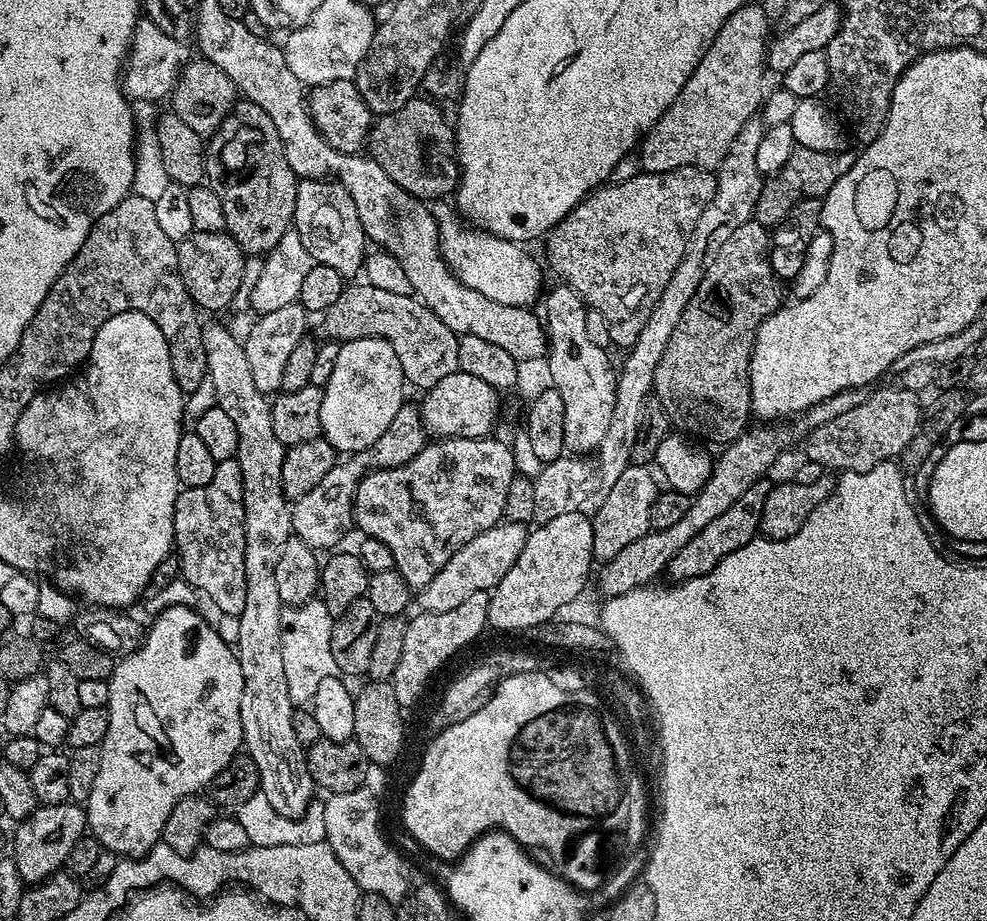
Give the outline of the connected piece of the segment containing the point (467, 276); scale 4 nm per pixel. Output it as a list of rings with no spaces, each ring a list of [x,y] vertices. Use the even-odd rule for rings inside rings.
[[[455,211],[439,213],[440,225],[440,253],[448,268],[466,286],[472,290],[478,290],[478,294],[486,294],[490,302],[502,302],[502,306],[514,306],[515,308],[528,308],[541,295],[540,292],[540,268],[536,265],[527,247],[521,246],[514,240],[503,240],[494,234],[484,231],[483,228],[469,226]]]

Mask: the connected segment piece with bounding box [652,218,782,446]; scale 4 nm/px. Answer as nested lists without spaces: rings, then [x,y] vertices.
[[[751,218],[739,225],[730,238],[711,253],[701,285],[683,311],[654,371],[652,391],[662,402],[669,421],[675,427],[677,424],[681,433],[697,441],[709,440],[712,444],[727,446],[749,427],[748,419],[753,419],[750,362],[754,342],[764,319],[782,304],[780,284],[776,281],[778,272],[774,260],[772,264],[768,257],[768,236],[769,229]]]

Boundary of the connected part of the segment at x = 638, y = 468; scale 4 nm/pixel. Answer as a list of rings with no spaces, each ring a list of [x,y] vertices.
[[[629,464],[619,475],[618,482],[611,487],[600,508],[591,517],[593,524],[593,554],[600,562],[607,562],[620,553],[630,542],[642,538],[652,528],[650,522],[650,506],[654,506],[658,495],[657,477],[648,473],[647,467],[639,464]]]

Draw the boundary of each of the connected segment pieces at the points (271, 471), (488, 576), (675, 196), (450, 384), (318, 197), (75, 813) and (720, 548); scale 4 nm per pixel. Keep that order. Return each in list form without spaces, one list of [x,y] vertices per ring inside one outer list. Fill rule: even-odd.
[[[204,324],[202,330],[202,346],[206,346],[206,362],[208,363],[208,379],[207,383],[214,390],[216,395],[216,407],[226,410],[226,415],[234,422],[234,427],[238,430],[238,450],[236,451],[235,460],[240,463],[242,470],[242,490],[244,491],[244,525],[246,526],[246,606],[242,606],[242,614],[235,621],[236,624],[236,644],[234,640],[234,651],[238,662],[242,666],[242,702],[240,703],[240,717],[242,718],[242,730],[244,731],[243,751],[257,764],[258,774],[260,775],[260,789],[264,797],[270,802],[270,806],[274,806],[274,810],[278,810],[278,814],[282,814],[286,818],[298,819],[304,811],[314,803],[314,785],[312,775],[308,772],[308,762],[306,759],[305,745],[298,742],[298,737],[294,735],[294,718],[292,713],[294,705],[290,698],[290,690],[286,686],[286,669],[282,666],[282,605],[278,598],[278,585],[274,578],[274,570],[278,566],[278,557],[282,554],[282,546],[286,546],[286,542],[293,536],[292,530],[292,509],[290,501],[283,492],[282,484],[282,464],[286,451],[286,447],[278,440],[274,434],[274,423],[271,421],[272,405],[269,397],[262,390],[258,390],[258,386],[254,386],[254,377],[250,366],[246,362],[246,350],[243,343],[227,328],[224,324]]]
[[[501,522],[470,538],[470,542],[466,542],[466,546],[462,546],[462,550],[458,550],[458,554],[454,554],[454,558],[450,558],[450,562],[446,562],[434,578],[430,578],[426,587],[419,589],[419,607],[426,612],[445,612],[454,610],[454,606],[462,606],[470,594],[490,593],[517,561],[526,545],[528,533],[529,529],[523,523]]]
[[[686,166],[673,172],[641,171],[634,178],[626,178],[626,182],[605,183],[547,233],[549,266],[584,299],[589,309],[605,315],[611,324],[610,338],[616,348],[630,349],[642,333],[667,282],[687,252],[698,218],[715,196],[716,175],[707,168]]]
[[[455,372],[442,378],[432,388],[427,389],[424,401],[419,401],[421,422],[427,435],[432,438],[470,438],[482,440],[493,435],[492,427],[500,416],[501,393],[490,382],[474,378],[474,374]]]
[[[331,178],[300,180],[296,185],[292,222],[294,231],[302,238],[302,246],[310,250],[315,263],[330,266],[330,270],[338,270],[338,274],[345,278],[361,275],[366,259],[366,237],[358,218],[358,210],[354,210],[354,198],[346,194],[338,181]]]
[[[79,803],[40,804],[25,820],[15,825],[16,833],[12,836],[10,858],[18,866],[18,874],[25,885],[31,886],[42,882],[50,874],[64,868],[74,842],[85,835],[88,827],[88,813]]]
[[[771,479],[759,480],[757,484],[750,486],[750,490],[746,490],[746,494],[742,494],[742,498],[734,502],[734,506],[730,506],[730,510],[718,514],[714,522],[709,522],[701,532],[694,534],[694,538],[690,538],[690,542],[686,542],[686,546],[682,546],[682,550],[678,550],[678,554],[674,554],[674,558],[668,563],[667,575],[673,576],[671,579],[679,582],[698,578],[702,574],[710,574],[710,570],[714,570],[714,566],[718,566],[718,562],[722,562],[726,554],[734,550],[742,550],[742,546],[757,539],[764,498],[770,494],[772,485]]]

